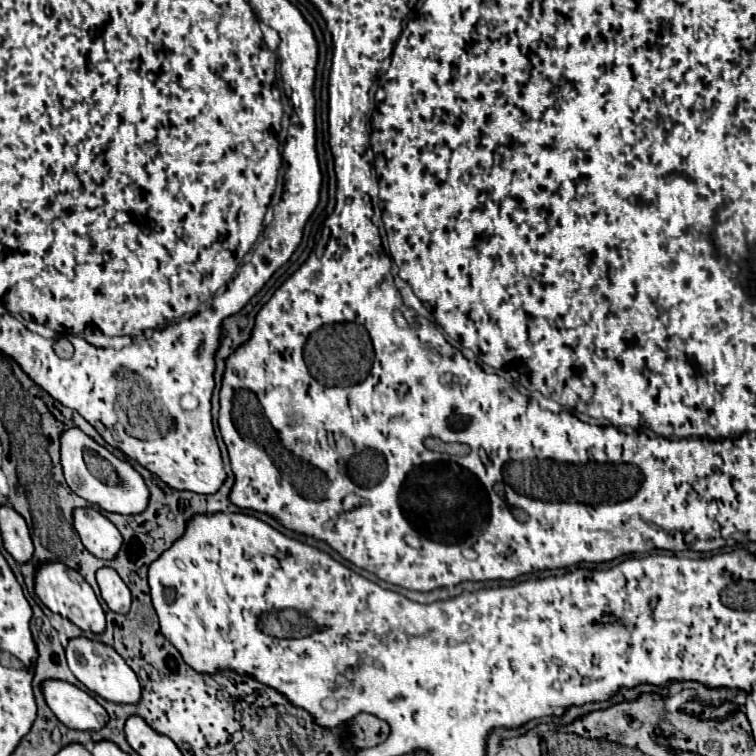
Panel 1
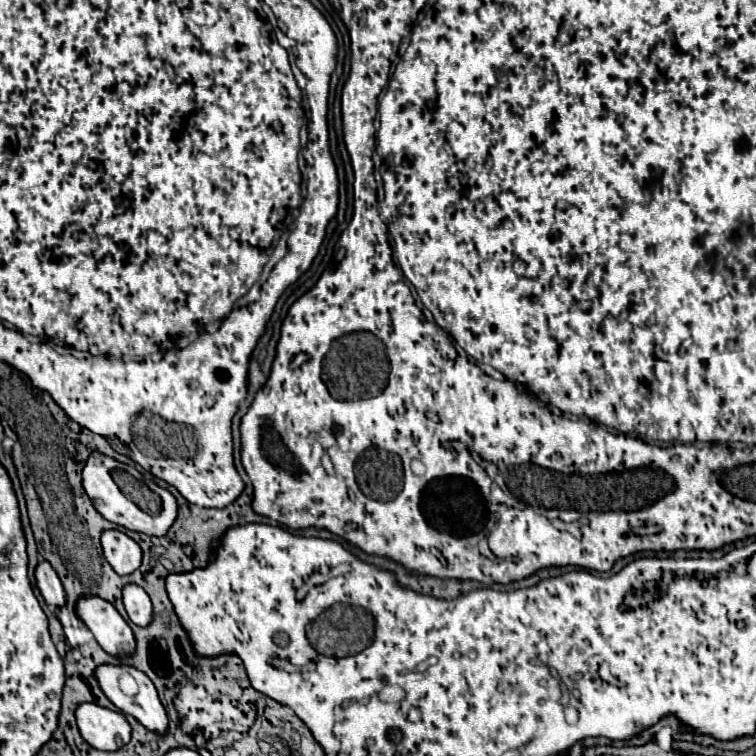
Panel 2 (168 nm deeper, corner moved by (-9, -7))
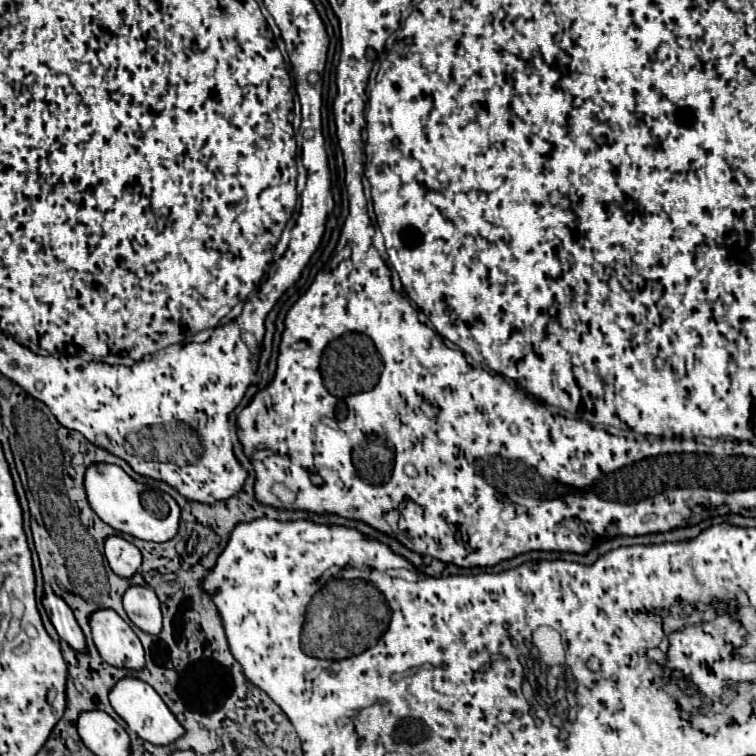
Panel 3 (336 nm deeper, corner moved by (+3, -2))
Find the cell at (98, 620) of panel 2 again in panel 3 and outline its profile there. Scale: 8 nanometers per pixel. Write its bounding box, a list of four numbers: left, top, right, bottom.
[90,610,144,670]

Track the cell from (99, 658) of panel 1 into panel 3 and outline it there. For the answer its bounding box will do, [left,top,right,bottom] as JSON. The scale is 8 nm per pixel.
[110,676,184,746]

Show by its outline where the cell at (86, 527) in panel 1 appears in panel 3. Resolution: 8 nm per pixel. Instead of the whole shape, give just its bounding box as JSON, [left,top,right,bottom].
[104,536,142,578]

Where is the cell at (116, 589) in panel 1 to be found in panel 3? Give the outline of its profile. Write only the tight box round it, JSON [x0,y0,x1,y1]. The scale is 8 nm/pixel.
[122,586,160,634]

